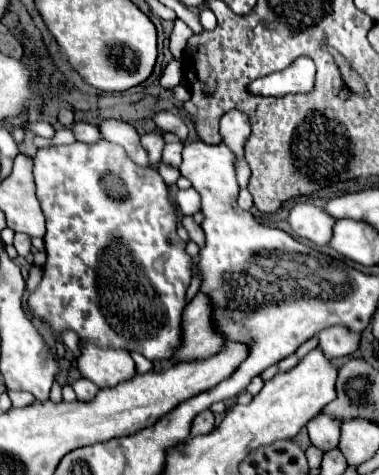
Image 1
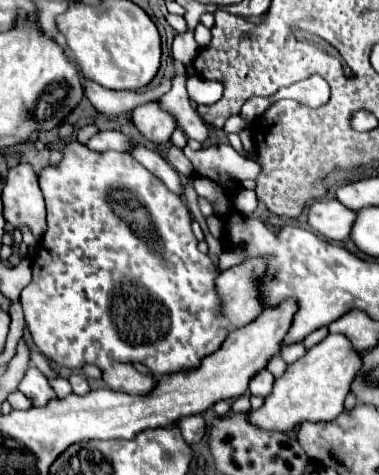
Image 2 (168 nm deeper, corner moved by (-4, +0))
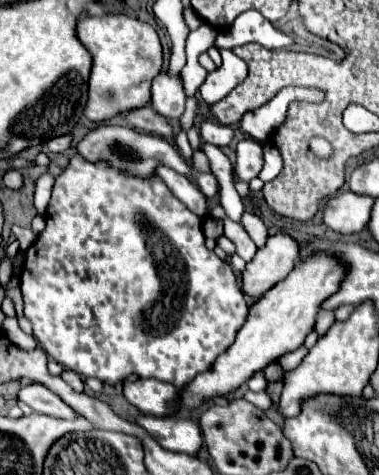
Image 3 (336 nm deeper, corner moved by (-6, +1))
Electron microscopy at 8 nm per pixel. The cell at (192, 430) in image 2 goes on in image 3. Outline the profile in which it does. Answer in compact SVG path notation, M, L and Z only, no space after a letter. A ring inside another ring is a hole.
M136 415L136 423L144 427L164 449L198 455L202 447L202 435L198 423L188 417L150 417Z

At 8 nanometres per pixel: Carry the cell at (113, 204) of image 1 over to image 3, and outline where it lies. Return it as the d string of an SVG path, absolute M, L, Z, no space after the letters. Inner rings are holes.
M74 155L74 157L70 159L68 167L66 167L66 169L56 177L56 181L54 181L52 199L50 199L50 203L48 203L48 207L46 207L46 229L38 235L38 239L34 241L34 247L30 247L30 249L26 251L26 255L24 255L24 271L22 271L22 275L20 275L20 289L22 289L22 297L24 297L24 315L30 319L32 327L34 327L34 337L38 339L40 347L42 347L54 361L58 361L60 365L64 365L64 367L76 371L76 373L82 375L82 377L96 377L96 379L100 379L102 383L108 383L108 385L116 385L116 383L126 381L130 375L138 375L140 379L154 377L154 379L160 379L160 381L168 381L168 383L172 383L172 385L176 385L176 387L182 389L182 387L186 387L198 373L208 371L208 369L214 365L216 357L222 355L222 353L234 343L236 333L238 333L238 329L244 325L246 315L248 315L248 305L246 305L244 293L242 293L240 287L238 287L238 281L236 281L236 275L234 275L230 263L222 261L214 251L208 251L206 245L204 245L202 219L200 219L200 217L194 217L194 215L186 209L186 205L182 205L178 199L174 199L172 193L170 193L170 189L166 189L166 185L162 185L162 179L160 179L160 177L148 177L148 179L142 179L142 177L122 177L122 173L114 173L114 169L110 169L110 165L102 165L102 161L100 161L100 163L90 163L90 161L86 161L84 157L78 157L78 155Z

